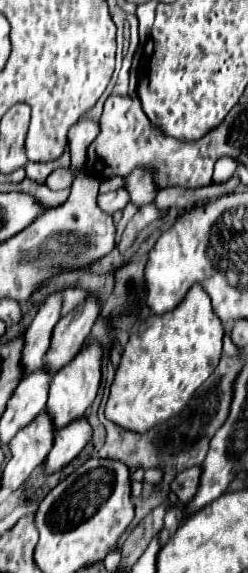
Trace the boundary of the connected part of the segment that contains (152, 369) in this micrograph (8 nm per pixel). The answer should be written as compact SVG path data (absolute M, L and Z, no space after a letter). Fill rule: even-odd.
M195 284L173 312L149 316L129 336L111 386L105 416L131 432L147 432L161 420L177 416L193 392L213 374L221 358L223 336L223 324L213 312L207 292Z

